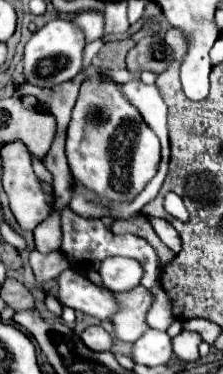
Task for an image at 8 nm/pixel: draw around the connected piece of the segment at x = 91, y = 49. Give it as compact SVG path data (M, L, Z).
M98 39L98 41L92 41L92 43L88 43L88 45L86 45L86 49L84 49L84 63L82 63L80 73L84 73L84 71L86 71L86 67L90 65L92 57L98 53L98 49L100 49L102 45L104 45L104 39Z

